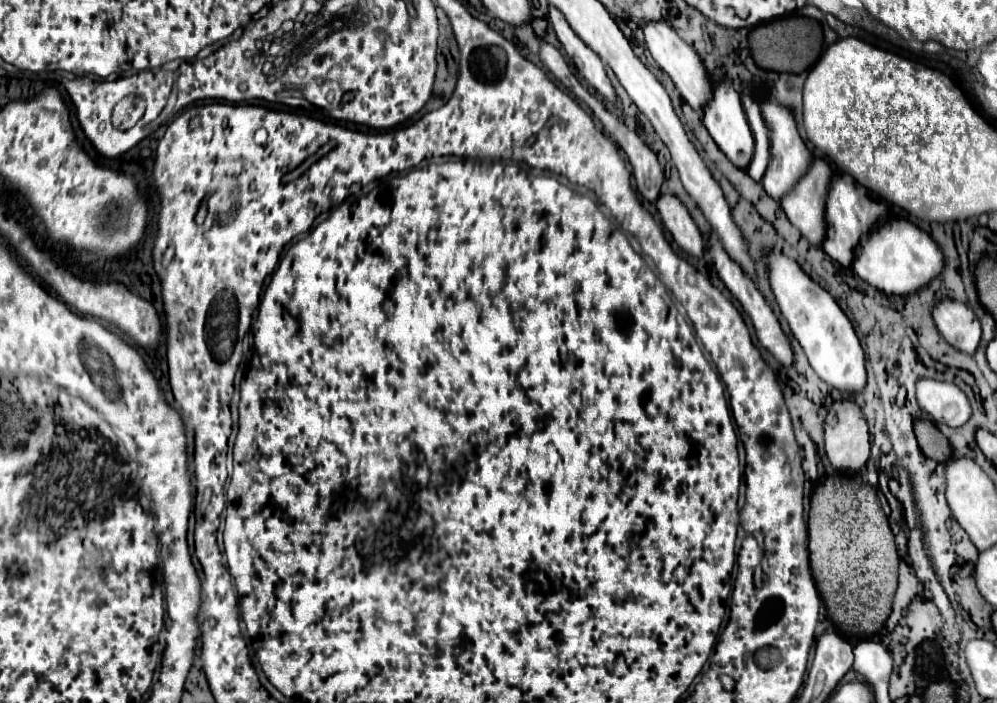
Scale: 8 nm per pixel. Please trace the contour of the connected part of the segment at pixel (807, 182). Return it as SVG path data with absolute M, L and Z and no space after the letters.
M815 157L813 165L809 167L809 173L801 177L801 181L793 187L793 191L787 193L787 197L781 199L781 207L787 215L787 219L801 231L801 235L815 247L821 247L825 239L825 199L829 193L829 185L833 179L833 169L825 159Z

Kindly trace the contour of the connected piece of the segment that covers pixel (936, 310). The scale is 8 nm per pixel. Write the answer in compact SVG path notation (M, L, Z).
M943 299L933 307L933 319L949 345L967 355L977 351L981 343L981 323L969 307L959 301Z

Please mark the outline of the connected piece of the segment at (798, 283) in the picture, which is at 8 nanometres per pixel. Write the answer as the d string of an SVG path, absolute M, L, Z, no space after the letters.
M771 251L767 257L769 263L769 281L779 303L783 317L787 319L793 337L801 343L811 367L815 373L843 393L863 393L867 385L867 369L865 369L865 353L859 345L857 333L849 321L849 317L841 311L835 299L821 285L809 279L807 273L789 257Z

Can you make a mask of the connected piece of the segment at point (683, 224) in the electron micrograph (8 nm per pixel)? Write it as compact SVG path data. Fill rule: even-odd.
M661 195L657 199L657 211L667 231L671 231L675 243L689 255L701 259L705 253L705 241L689 215L687 207L675 195Z

